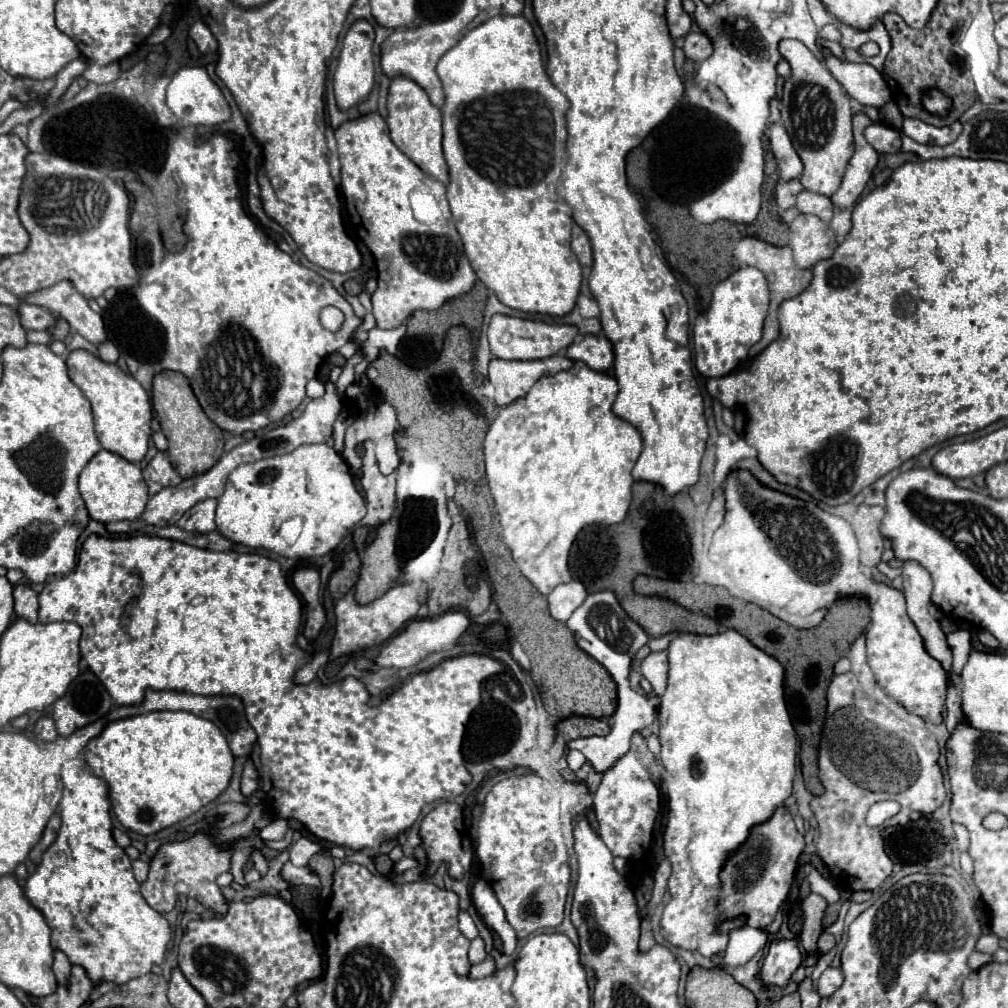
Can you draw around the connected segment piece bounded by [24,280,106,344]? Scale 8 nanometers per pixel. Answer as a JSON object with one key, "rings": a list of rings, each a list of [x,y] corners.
{"rings":[[[62,280],[44,290],[32,292],[24,298],[24,302],[54,310],[60,318],[64,318],[72,326],[74,332],[82,334],[86,340],[94,344],[100,344],[102,340],[106,340],[104,322],[100,314],[92,312],[92,308],[88,306],[88,300],[68,280]]]}

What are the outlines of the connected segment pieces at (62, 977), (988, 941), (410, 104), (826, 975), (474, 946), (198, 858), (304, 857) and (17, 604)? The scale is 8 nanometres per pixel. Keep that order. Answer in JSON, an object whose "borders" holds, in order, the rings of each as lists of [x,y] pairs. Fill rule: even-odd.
{"borders":[[[[54,948],[54,974],[58,978],[60,984],[66,984],[68,982],[68,976],[70,976],[70,960],[64,956],[64,952],[60,952],[58,948]]],[[[986,934],[986,936],[982,936],[982,938],[978,940],[976,950],[986,952],[986,954],[994,954],[994,952],[998,950],[998,938],[996,938],[994,934]]],[[[396,76],[390,80],[388,88],[388,100],[386,100],[386,110],[388,110],[388,128],[390,128],[390,138],[392,142],[428,176],[448,182],[448,166],[444,162],[442,154],[442,116],[440,110],[430,102],[428,94],[410,78],[406,76]]],[[[830,966],[830,968],[826,968],[826,970],[822,972],[816,990],[818,990],[820,996],[830,996],[830,994],[834,994],[834,992],[840,988],[842,982],[844,982],[844,976],[842,976],[840,968]]],[[[482,938],[472,940],[468,958],[470,958],[470,964],[478,964],[478,962],[482,962],[486,958],[486,950],[484,950],[484,940]]],[[[198,832],[194,838],[186,842],[170,842],[158,850],[158,854],[150,860],[150,874],[148,880],[142,884],[142,896],[160,914],[168,914],[174,908],[176,898],[180,894],[186,894],[190,898],[194,896],[198,902],[222,916],[228,906],[224,902],[224,896],[220,894],[216,876],[228,872],[228,868],[230,852],[222,852],[216,844],[210,842],[208,834]]],[[[302,836],[290,846],[290,862],[292,864],[308,864],[312,854],[316,854],[320,848],[322,848],[320,844],[316,844],[316,842]]],[[[28,584],[14,586],[14,612],[32,624],[38,622],[38,594]]]]}

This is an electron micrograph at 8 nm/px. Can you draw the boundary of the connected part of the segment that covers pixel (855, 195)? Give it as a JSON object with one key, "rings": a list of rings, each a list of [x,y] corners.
{"rings":[[[858,112],[854,114],[854,144],[856,144],[856,152],[850,158],[842,184],[840,188],[834,192],[832,202],[834,202],[834,218],[832,218],[832,230],[836,232],[836,240],[842,242],[844,236],[850,232],[852,228],[852,210],[856,200],[860,198],[860,194],[864,192],[866,182],[870,180],[874,168],[878,166],[878,152],[866,142],[864,138],[864,128],[870,126],[872,120],[864,114]]]}

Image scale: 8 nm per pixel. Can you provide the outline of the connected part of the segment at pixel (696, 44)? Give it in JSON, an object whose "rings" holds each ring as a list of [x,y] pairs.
{"rings":[[[690,32],[686,36],[686,42],[684,42],[684,54],[686,58],[698,62],[698,60],[706,60],[708,56],[712,56],[714,52],[714,44],[712,44],[712,38],[704,32]]]}

